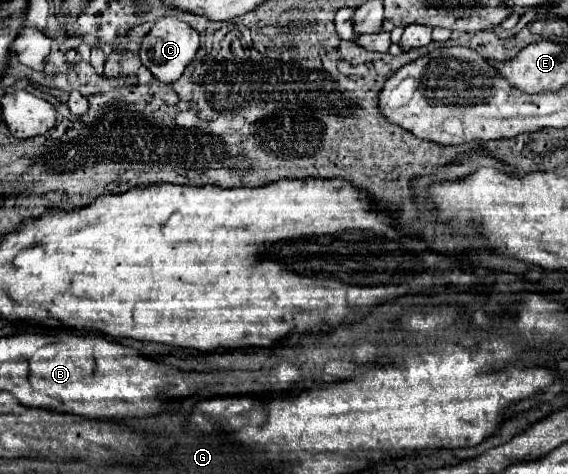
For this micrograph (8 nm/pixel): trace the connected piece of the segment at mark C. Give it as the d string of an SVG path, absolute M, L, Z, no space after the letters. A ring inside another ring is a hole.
M162 17L160 21L154 23L150 33L144 37L144 41L140 45L140 59L142 59L142 65L158 81L174 83L184 73L186 65L194 59L194 55L198 51L198 43L200 43L200 35L194 29L190 29L184 21L178 21L174 17Z

